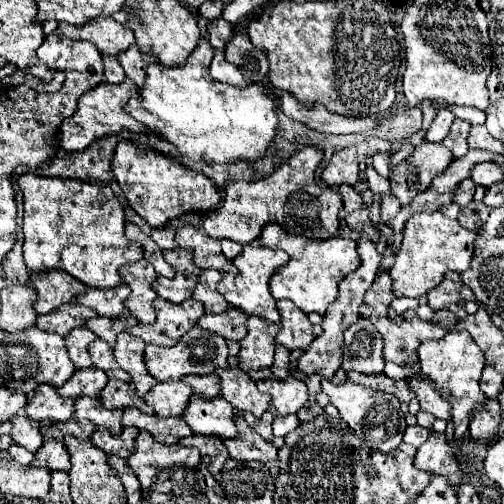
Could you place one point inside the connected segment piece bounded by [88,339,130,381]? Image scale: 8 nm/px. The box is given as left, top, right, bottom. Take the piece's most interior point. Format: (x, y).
(101, 353)

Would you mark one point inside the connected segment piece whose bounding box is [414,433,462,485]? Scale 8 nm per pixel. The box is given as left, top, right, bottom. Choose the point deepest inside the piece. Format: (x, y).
(434, 456)

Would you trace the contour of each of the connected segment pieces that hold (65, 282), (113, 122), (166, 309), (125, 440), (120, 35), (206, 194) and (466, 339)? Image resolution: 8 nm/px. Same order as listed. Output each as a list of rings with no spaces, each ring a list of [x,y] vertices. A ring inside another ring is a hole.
[[[46,271],[40,275],[30,273],[28,285],[36,289],[38,297],[34,301],[34,309],[40,315],[46,315],[58,309],[60,305],[74,301],[74,295],[86,289],[78,279],[74,279],[64,271]]]
[[[126,77],[120,85],[112,85],[112,83],[98,83],[94,89],[86,91],[80,99],[78,99],[78,109],[74,111],[72,117],[64,119],[62,125],[58,127],[58,147],[62,147],[64,151],[84,151],[88,145],[92,145],[96,139],[106,137],[106,135],[114,135],[120,131],[148,131],[148,127],[140,125],[136,119],[132,119],[122,107],[126,105],[126,101],[130,99],[132,91],[134,91],[134,83]]]
[[[156,297],[154,309],[156,309],[156,321],[152,325],[138,323],[128,331],[140,337],[144,343],[160,347],[176,345],[180,337],[188,333],[196,325],[196,321],[204,315],[204,307],[194,299],[188,299],[184,303],[172,303],[162,297]]]
[[[124,427],[120,435],[108,435],[106,429],[98,429],[92,433],[90,441],[94,447],[102,449],[108,455],[118,455],[122,459],[128,459],[134,451],[134,439],[140,431],[136,427]]]
[[[112,17],[92,19],[92,23],[84,23],[84,27],[58,23],[58,31],[68,39],[86,39],[94,43],[102,55],[120,55],[134,45],[134,33]]]
[[[120,141],[116,145],[112,171],[128,199],[128,205],[152,227],[164,227],[170,219],[182,213],[216,209],[220,203],[220,195],[208,177],[186,169],[182,163],[160,155],[150,147],[142,147],[130,141]]]
[[[450,331],[446,337],[442,337],[438,341],[424,341],[418,349],[418,357],[420,357],[420,373],[434,383],[436,391],[440,391],[440,395],[444,395],[444,399],[448,399],[452,403],[454,439],[462,441],[468,433],[466,425],[470,423],[472,411],[484,399],[484,395],[478,387],[482,367],[486,363],[484,353],[474,343],[474,339],[468,335],[468,331]]]

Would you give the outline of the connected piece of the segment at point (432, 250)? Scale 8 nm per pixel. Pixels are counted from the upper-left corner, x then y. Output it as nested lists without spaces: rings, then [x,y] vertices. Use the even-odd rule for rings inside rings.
[[[412,213],[404,225],[402,237],[396,261],[388,271],[392,275],[394,297],[420,297],[436,287],[448,269],[462,273],[470,267],[476,235],[464,229],[456,219],[448,219],[442,213]]]

